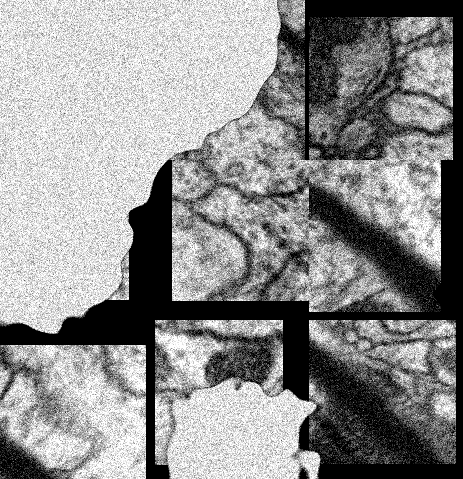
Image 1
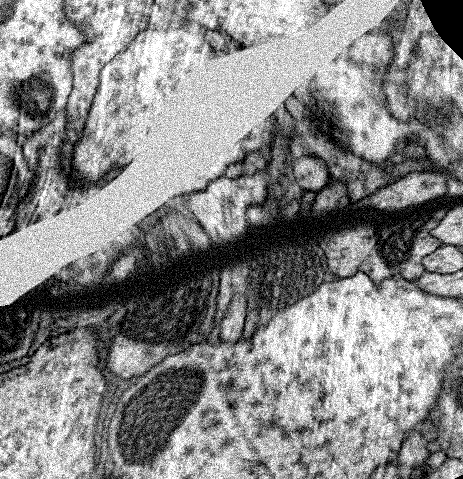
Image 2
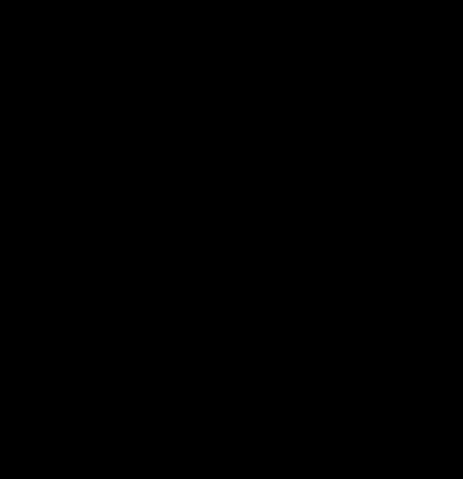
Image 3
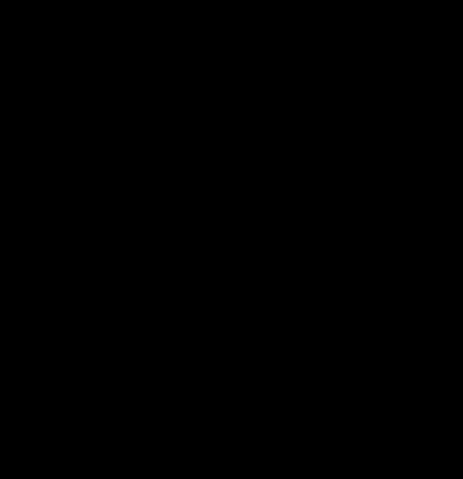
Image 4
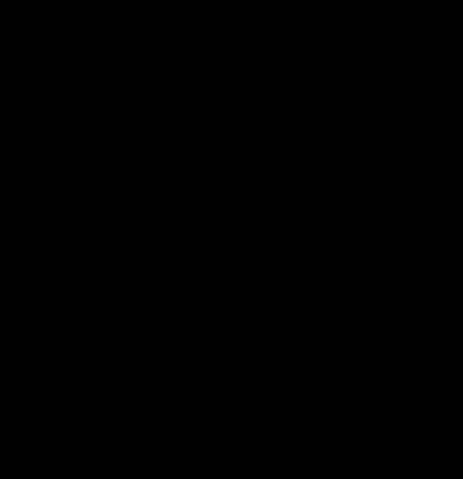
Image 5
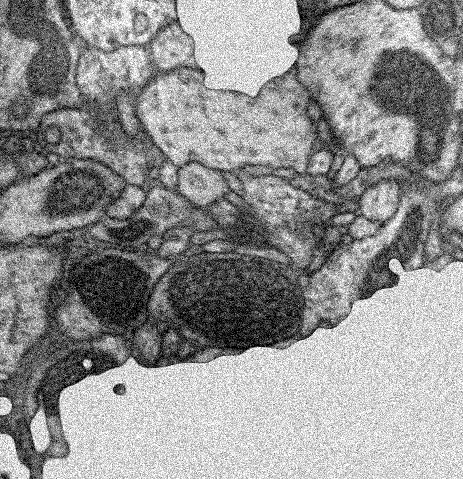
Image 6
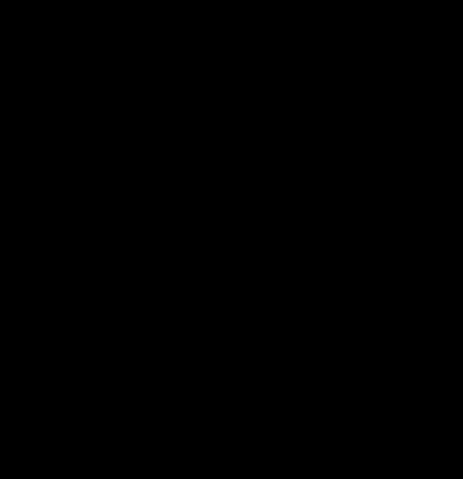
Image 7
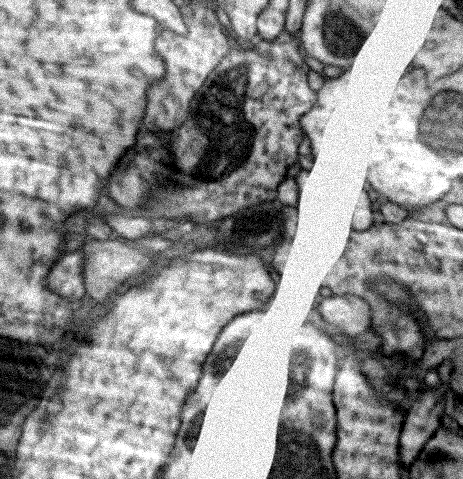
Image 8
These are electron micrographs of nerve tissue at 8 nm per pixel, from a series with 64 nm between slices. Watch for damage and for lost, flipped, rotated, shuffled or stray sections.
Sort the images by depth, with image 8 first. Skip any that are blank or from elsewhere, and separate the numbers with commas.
8, 1, 6, 2

